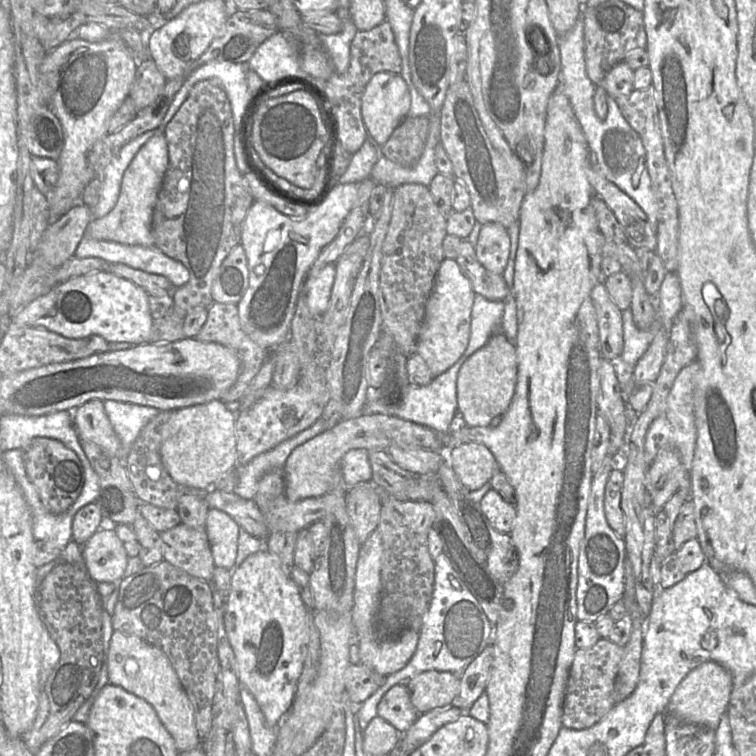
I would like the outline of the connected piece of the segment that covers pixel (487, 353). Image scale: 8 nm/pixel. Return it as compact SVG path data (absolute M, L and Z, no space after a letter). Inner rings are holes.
M504 333L493 334L484 347L463 363L457 375L457 414L463 417L466 427L486 427L496 416L505 414L514 395L516 382L515 346Z

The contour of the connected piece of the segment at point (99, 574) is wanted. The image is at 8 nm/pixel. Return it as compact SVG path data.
M98 529L82 546L84 564L96 583L120 581L128 565L128 555L115 530Z

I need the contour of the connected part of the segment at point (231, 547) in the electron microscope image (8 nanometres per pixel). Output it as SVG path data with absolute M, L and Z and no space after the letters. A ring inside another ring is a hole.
M209 509L205 532L215 567L233 570L237 557L240 526L227 513Z

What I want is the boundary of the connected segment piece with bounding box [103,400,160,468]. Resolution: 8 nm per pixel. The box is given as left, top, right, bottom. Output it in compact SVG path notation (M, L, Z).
M105 400L103 404L109 421L121 443L117 458L124 463L126 468L126 457L140 431L153 417L159 414L160 410L151 406L115 400Z

